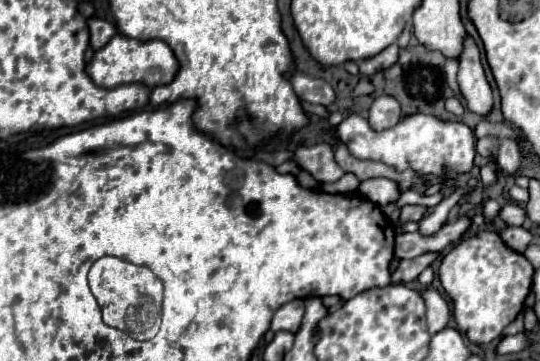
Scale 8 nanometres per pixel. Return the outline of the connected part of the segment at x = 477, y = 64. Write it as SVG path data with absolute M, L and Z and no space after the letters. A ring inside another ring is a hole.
M465 34L465 38L463 38L463 52L459 54L457 84L467 102L467 108L471 112L487 114L491 110L491 106L493 106L491 86L485 78L479 48L469 34Z

